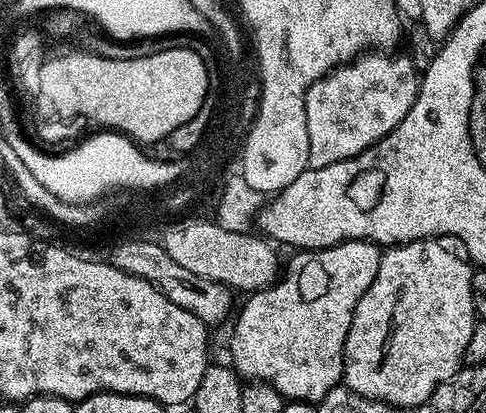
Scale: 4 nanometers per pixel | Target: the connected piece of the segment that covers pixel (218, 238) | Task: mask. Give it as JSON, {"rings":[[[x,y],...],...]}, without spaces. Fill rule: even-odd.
{"rings":[[[197,216],[178,221],[174,226],[166,228],[163,245],[171,256],[171,260],[187,268],[187,272],[195,272],[195,276],[215,280],[234,292],[263,290],[277,281],[279,277],[278,247],[270,239],[257,232],[244,230],[231,232],[215,220],[204,222]]]}

